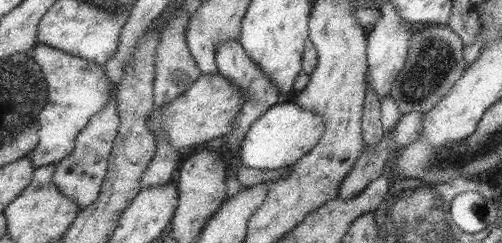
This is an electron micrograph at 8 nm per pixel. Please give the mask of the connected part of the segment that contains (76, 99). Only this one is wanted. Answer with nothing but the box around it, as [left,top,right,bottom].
[28,43,110,168]

